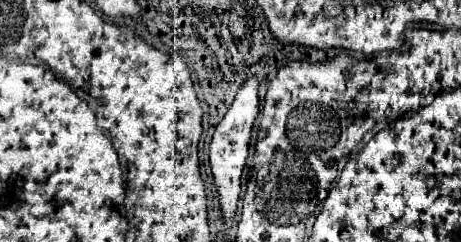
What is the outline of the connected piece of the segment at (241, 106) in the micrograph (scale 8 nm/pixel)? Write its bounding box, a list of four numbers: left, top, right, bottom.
[210,77,258,225]

